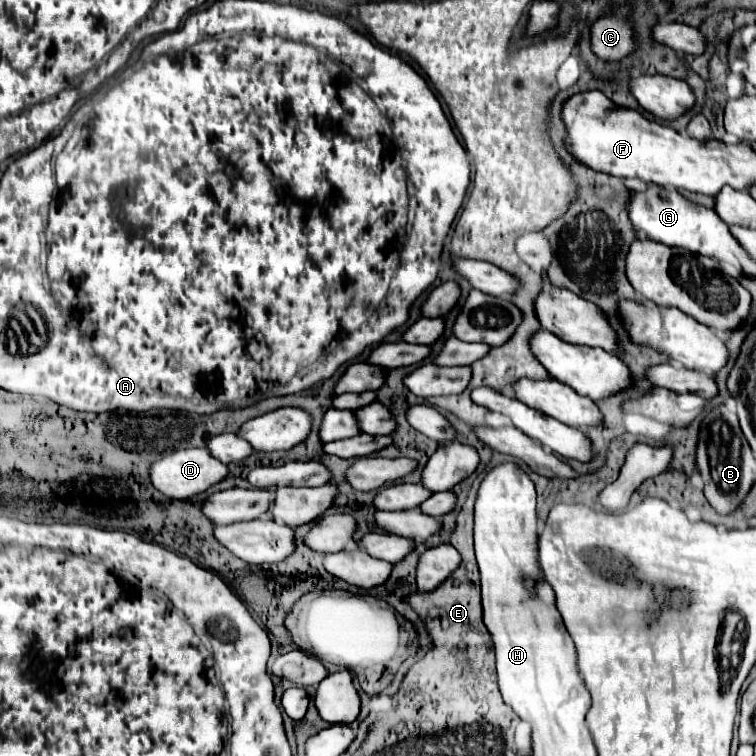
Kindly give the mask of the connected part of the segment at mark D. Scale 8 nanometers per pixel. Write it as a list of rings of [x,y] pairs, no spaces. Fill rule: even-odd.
[[[180,449],[160,461],[156,461],[150,467],[150,477],[152,477],[152,485],[164,493],[170,499],[190,499],[194,495],[200,495],[204,491],[208,491],[210,487],[214,487],[216,483],[220,483],[222,479],[228,477],[228,467],[224,463],[220,463],[216,457],[210,455],[210,451],[206,449]]]

